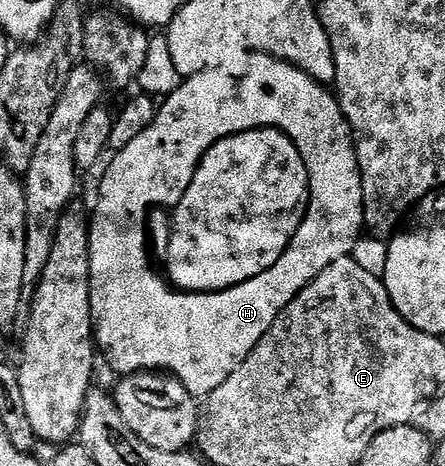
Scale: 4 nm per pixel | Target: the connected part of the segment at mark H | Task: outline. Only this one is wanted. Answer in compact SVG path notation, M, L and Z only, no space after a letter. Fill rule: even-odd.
M251 52L243 61L234 61L231 65L219 63L212 69L205 69L203 73L189 74L177 91L170 94L157 106L157 113L154 121L142 133L135 136L131 142L123 149L117 150L113 155L114 162L106 169L106 178L99 187L98 206L94 209L94 217L90 221L90 317L94 321L94 339L97 348L106 356L106 361L118 372L118 375L129 375L131 373L141 373L143 371L165 371L167 374L177 377L180 383L196 399L205 399L210 396L220 383L228 379L240 366L247 361L254 348L264 339L264 335L276 323L276 319L287 307L292 304L299 291L312 284L318 276L323 273L328 266L336 263L340 259L351 256L358 245L358 240L362 237L362 229L367 228L366 223L366 199L364 197L364 187L362 186L362 168L358 165L358 151L354 143L354 135L350 131L350 124L346 121L346 115L342 110L341 103L337 96L330 93L323 82L317 81L312 75L308 75L303 69L297 69L295 65L290 65L287 61L281 61L278 57L273 57L267 53ZM246 125L282 125L282 129L290 129L294 137L298 137L298 145L302 145L302 153L306 153L306 161L310 161L310 173L314 173L314 209L310 209L310 221L302 225L302 233L298 233L298 241L294 241L294 249L290 249L290 257L274 269L274 273L266 273L266 277L258 277L258 281L250 281L250 285L242 285L242 289L234 289L234 293L225 293L220 289L219 297L214 297L210 293L186 293L182 297L174 297L174 293L166 293L162 289L162 281L154 281L154 273L146 269L146 253L142 253L142 217L146 217L146 205L166 206L166 201L180 201L176 197L164 195L162 189L186 189L186 181L190 181L190 169L194 169L194 161L198 161L198 153L214 141L214 137L222 137L222 133L230 133L230 129L246 129Z

